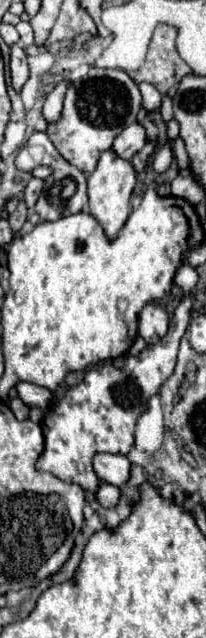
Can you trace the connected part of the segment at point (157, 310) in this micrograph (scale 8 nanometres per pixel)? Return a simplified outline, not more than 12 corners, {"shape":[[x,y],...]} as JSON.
{"shape":[[147,304],[139,314],[139,336],[153,344],[165,336],[169,316]]}

